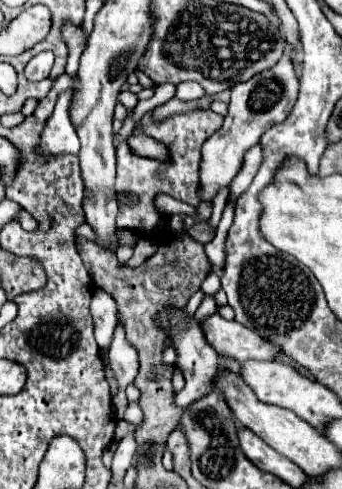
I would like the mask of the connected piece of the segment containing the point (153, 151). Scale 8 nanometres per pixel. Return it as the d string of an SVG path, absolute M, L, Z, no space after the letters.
M132 131L126 141L128 141L132 153L138 155L138 157L168 161L168 149L162 143L158 143L156 139L152 139L146 133L142 133L142 131Z

